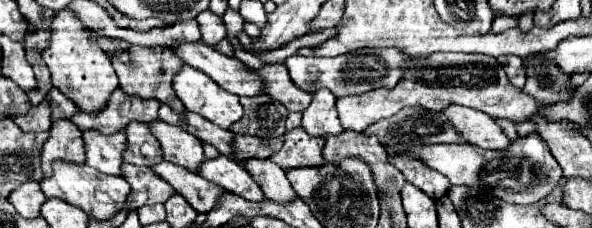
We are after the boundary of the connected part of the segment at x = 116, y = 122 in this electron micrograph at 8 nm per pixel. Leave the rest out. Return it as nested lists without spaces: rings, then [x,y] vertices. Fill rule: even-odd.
[[[116,89],[110,97],[108,107],[98,115],[88,115],[78,111],[76,117],[72,117],[72,123],[76,123],[82,131],[98,131],[104,135],[124,131],[128,123],[132,121],[144,121],[152,123],[158,119],[158,101],[142,101],[140,97],[130,97],[122,93],[122,89]]]

